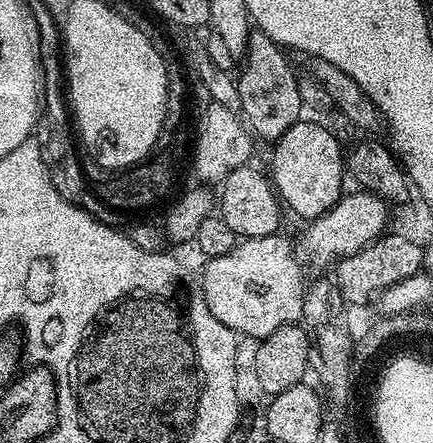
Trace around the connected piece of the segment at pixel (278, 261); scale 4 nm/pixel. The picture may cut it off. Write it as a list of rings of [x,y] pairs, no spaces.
[[[283,234],[266,236],[265,238],[244,239],[236,248],[215,256],[207,264],[201,279],[203,297],[217,322],[229,326],[240,337],[255,336],[262,338],[273,334],[286,324],[294,324],[303,315],[303,293],[305,281],[303,282],[303,268],[295,257],[289,241]]]

